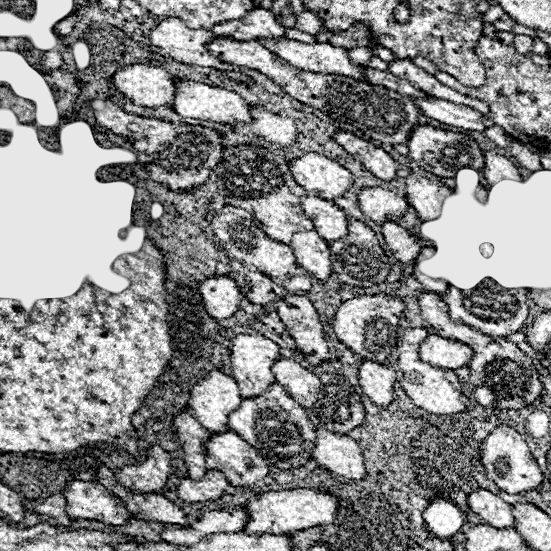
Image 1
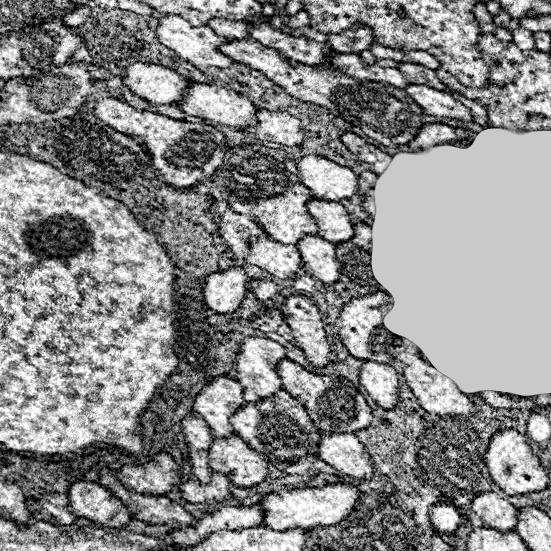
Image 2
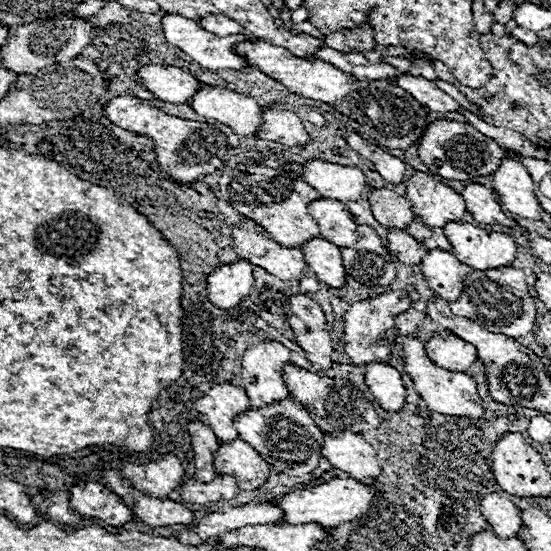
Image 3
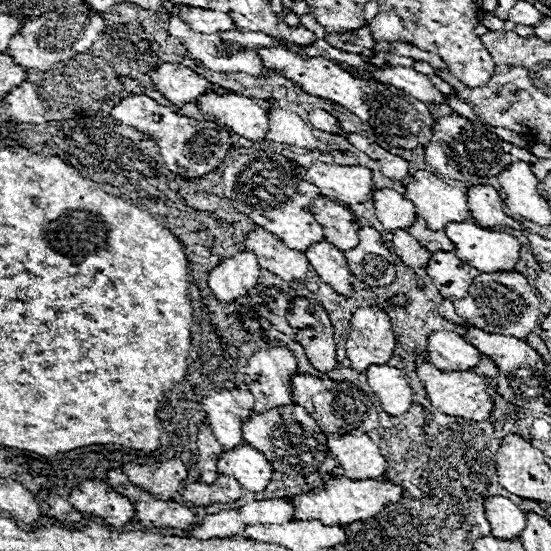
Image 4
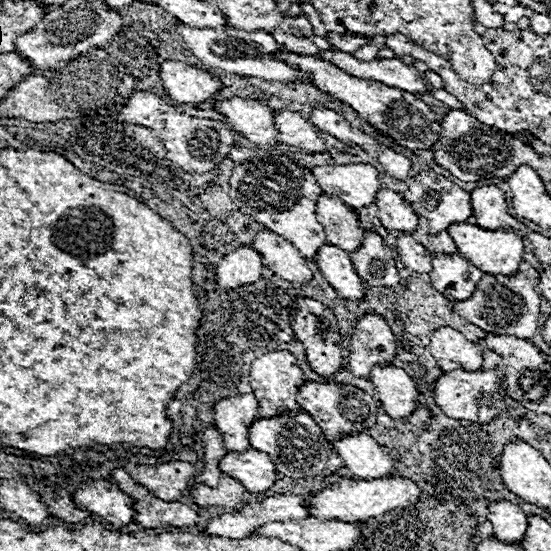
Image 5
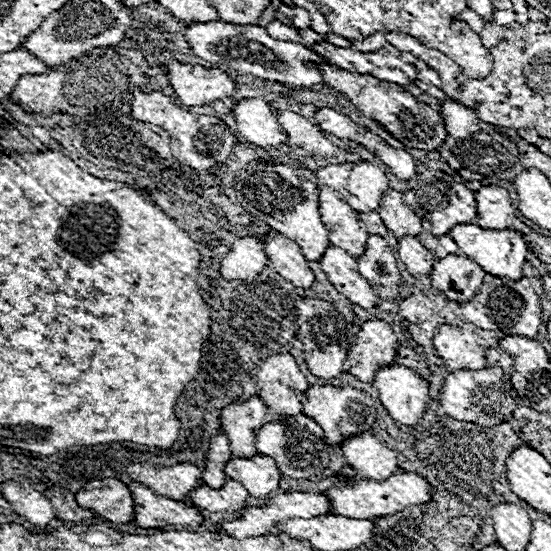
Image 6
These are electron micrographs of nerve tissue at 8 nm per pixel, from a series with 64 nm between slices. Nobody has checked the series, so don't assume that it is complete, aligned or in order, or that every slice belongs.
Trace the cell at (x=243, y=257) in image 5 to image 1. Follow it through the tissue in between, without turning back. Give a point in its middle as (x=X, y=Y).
(x=222, y=297)

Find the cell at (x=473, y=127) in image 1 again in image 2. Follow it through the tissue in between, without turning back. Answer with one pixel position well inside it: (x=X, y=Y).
(x=441, y=106)

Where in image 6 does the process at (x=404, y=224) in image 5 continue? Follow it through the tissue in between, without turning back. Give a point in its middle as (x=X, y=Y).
(x=399, y=219)

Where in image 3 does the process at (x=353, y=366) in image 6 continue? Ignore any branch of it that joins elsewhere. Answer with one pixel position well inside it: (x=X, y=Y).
(x=370, y=330)

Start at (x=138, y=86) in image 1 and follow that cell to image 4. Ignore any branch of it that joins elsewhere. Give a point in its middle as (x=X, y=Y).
(x=179, y=84)

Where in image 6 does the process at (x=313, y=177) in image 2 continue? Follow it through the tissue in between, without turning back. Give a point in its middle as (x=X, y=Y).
(x=361, y=185)

